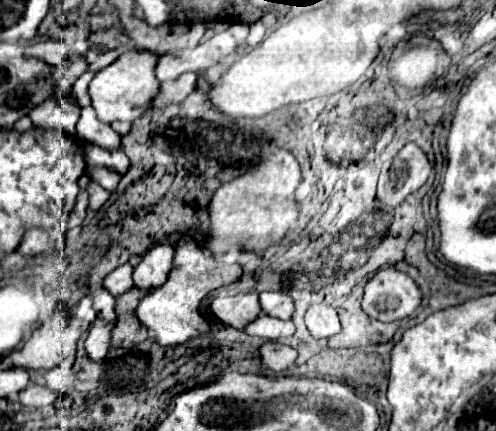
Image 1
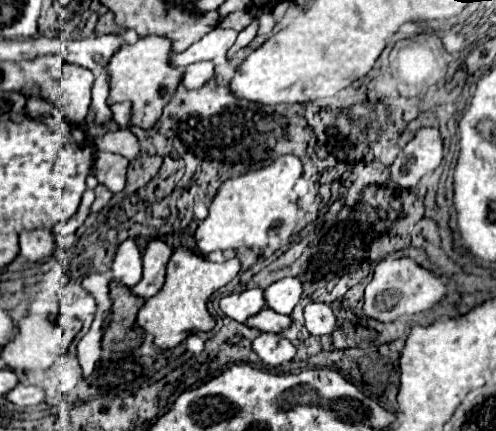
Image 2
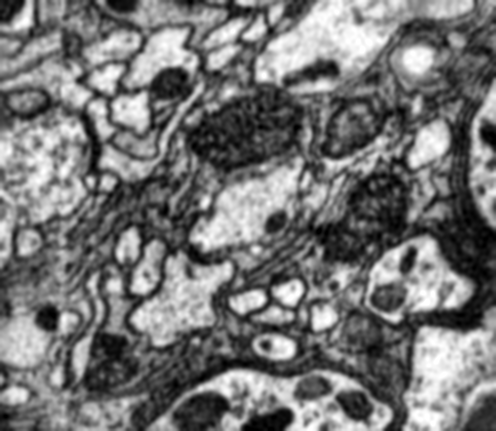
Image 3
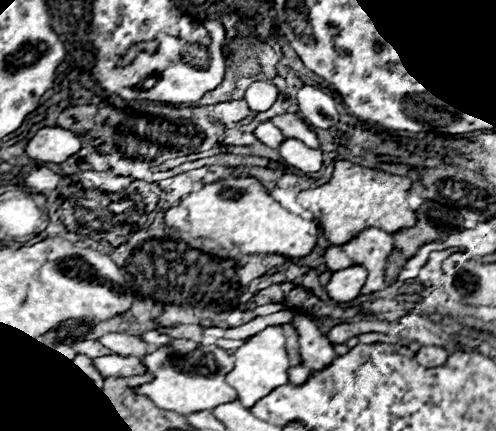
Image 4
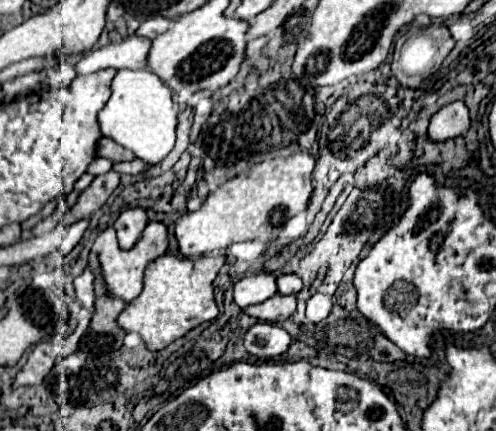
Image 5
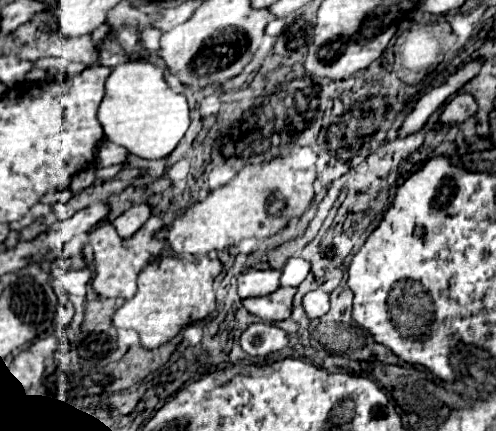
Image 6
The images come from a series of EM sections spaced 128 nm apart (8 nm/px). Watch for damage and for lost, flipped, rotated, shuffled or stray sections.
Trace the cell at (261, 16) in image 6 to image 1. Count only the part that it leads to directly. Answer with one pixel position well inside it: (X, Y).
(123, 91)

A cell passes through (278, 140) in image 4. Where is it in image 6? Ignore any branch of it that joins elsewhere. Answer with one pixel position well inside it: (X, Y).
(296, 272)

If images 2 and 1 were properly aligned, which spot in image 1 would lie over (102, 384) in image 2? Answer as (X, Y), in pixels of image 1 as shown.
(102, 384)

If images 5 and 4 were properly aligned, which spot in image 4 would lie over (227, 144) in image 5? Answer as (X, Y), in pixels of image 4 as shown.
(215, 282)

